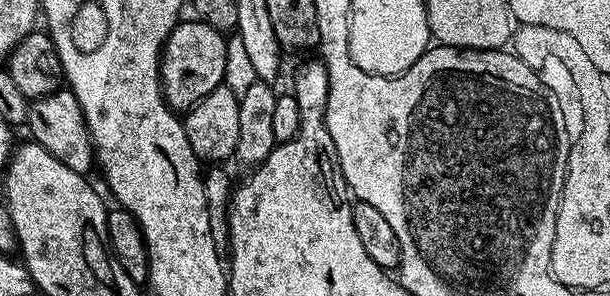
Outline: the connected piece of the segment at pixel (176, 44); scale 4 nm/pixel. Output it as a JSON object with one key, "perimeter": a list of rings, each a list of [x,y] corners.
{"perimeter":[[[198,18],[190,19],[175,25],[163,44],[163,55],[159,57],[159,81],[163,84],[163,98],[179,114],[186,113],[197,102],[201,102],[205,94],[224,83],[227,44],[224,33]]]}

